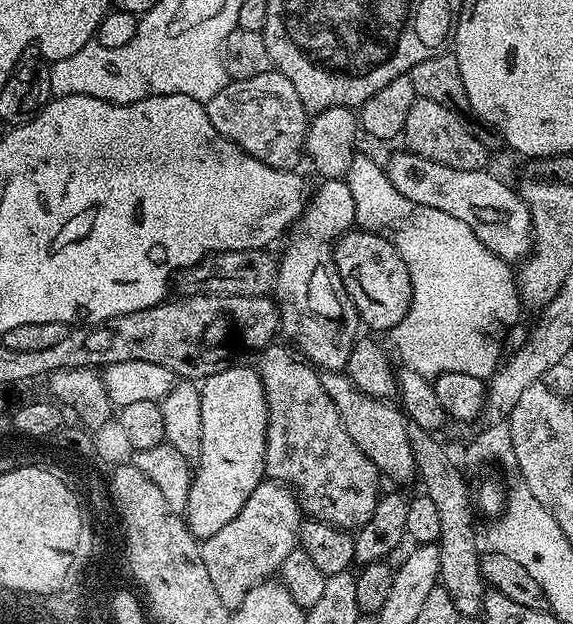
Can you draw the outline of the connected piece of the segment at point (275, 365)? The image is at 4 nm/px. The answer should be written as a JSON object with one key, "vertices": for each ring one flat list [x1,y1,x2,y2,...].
{"vertices":[[271,342,257,353,256,371,262,380,267,406,266,476,271,481,289,486,307,517,322,520,334,528,349,529,350,520,358,516,354,508,362,508,362,516,368,518,377,506,380,473,378,467,358,449,356,442,348,438,348,430,344,430,344,422,340,422,340,410,336,410,332,398,324,394,321,375,305,359,290,352,285,352,278,342]]}

